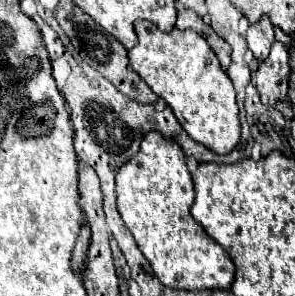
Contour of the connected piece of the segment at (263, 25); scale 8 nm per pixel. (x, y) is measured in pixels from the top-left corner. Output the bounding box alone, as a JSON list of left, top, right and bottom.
[247,18,275,62]

